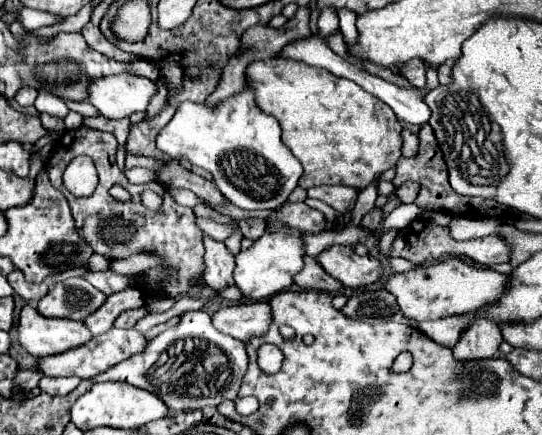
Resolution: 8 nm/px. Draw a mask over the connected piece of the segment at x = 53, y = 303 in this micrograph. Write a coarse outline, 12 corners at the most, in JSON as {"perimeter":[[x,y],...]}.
{"perimeter":[[68,278],[38,302],[46,318],[84,320],[106,294],[84,278]]}

